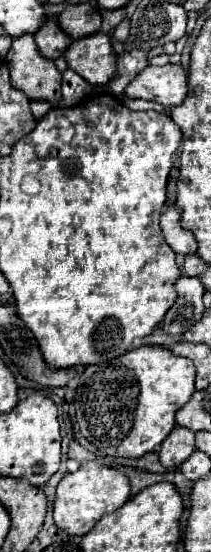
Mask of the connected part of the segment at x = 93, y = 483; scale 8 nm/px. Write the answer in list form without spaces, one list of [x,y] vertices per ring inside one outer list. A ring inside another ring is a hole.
[[[84,462],[80,464],[78,472],[66,474],[60,480],[54,500],[54,522],[70,536],[84,536],[94,528],[94,524],[104,514],[118,510],[128,498],[130,498],[130,480],[120,470],[102,466],[98,462]]]

